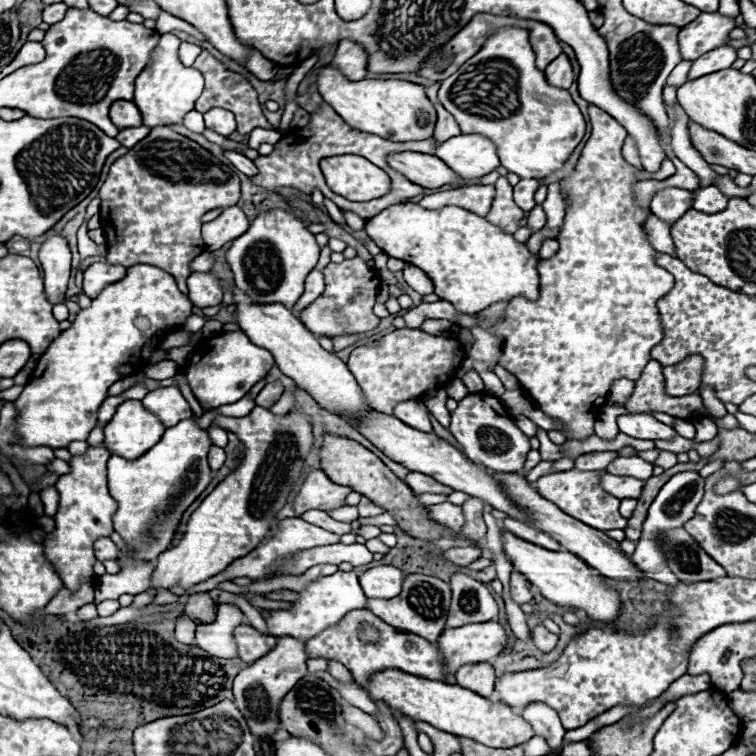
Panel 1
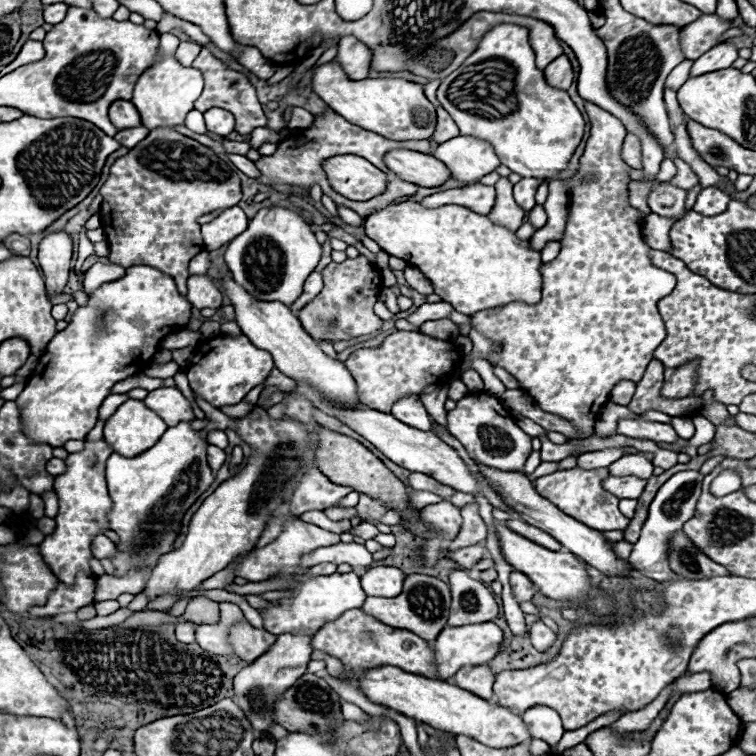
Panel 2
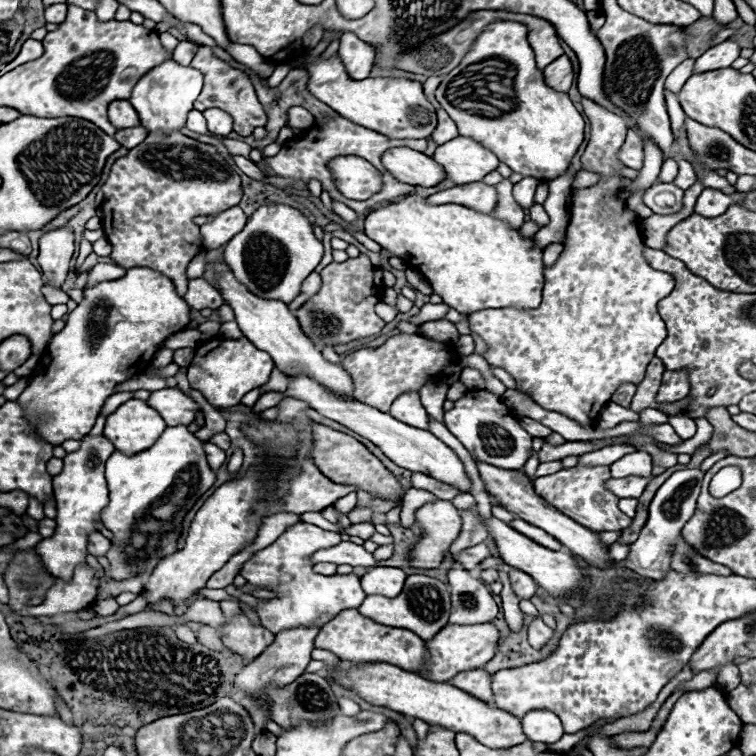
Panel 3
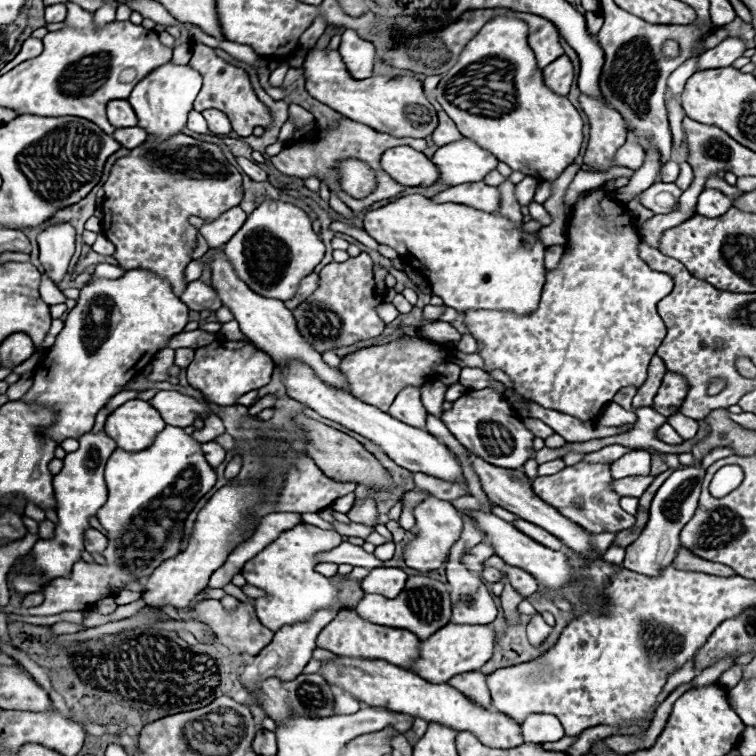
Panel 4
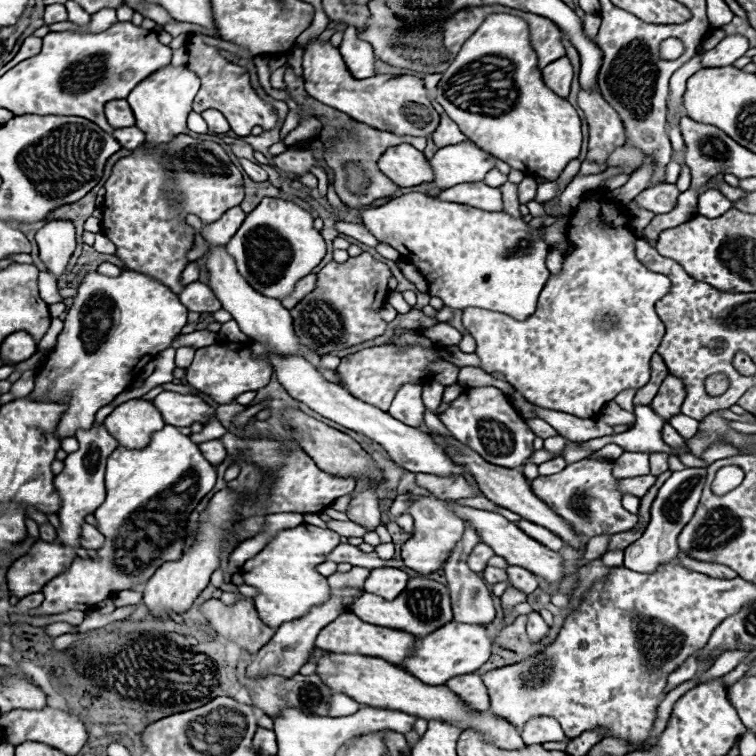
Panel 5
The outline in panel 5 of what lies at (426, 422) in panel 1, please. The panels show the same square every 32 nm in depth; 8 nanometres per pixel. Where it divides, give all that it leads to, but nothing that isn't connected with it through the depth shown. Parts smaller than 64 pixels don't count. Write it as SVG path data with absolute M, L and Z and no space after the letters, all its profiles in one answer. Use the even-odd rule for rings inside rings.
M404 384L388 410L388 414L392 414L396 420L416 428L424 424L424 412L426 408L422 404L422 384Z

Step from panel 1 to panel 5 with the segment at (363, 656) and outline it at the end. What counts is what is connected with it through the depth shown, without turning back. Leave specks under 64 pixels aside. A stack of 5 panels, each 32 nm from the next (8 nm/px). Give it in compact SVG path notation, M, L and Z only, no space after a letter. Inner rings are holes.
M350 610L342 612L334 622L324 626L320 630L320 638L316 638L316 646L322 650L336 652L336 654L360 654L360 656L370 656L370 658L382 658L382 660L388 660L390 664L402 664L408 656L412 656L414 642L416 640L412 634L408 634L404 630L372 626L372 624L356 618L356 614L352 614Z

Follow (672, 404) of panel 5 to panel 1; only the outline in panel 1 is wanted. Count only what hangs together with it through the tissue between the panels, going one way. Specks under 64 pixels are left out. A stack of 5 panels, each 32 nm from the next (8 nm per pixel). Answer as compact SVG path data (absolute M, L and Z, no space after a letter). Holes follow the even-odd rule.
M692 354L682 362L664 368L664 378L668 396L686 396L696 392L702 378L702 356Z

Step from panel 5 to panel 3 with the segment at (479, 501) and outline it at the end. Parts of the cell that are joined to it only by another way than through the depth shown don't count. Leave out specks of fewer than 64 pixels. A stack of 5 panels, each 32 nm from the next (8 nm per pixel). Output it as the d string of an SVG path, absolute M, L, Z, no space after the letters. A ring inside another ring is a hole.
M461 493L451 500L452 504L459 510L475 507L477 505L470 493Z

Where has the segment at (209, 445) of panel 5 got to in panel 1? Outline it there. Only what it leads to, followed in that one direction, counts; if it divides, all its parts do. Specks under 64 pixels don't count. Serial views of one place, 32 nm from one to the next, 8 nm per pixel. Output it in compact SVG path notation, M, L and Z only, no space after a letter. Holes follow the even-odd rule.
M212 446L212 448L210 448L210 454L208 454L210 468L212 468L212 470L220 470L222 464L224 464L224 460L226 460L226 452L224 452L224 448Z

